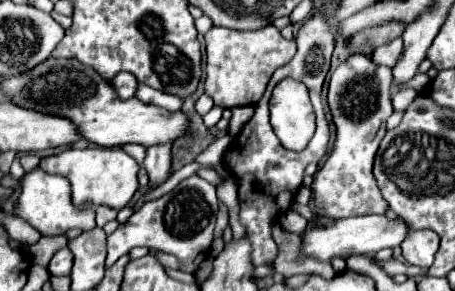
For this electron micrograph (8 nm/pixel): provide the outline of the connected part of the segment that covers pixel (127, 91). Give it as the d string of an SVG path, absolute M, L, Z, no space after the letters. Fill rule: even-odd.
M120 72L118 76L114 76L114 80L110 84L114 84L114 90L122 100L132 98L136 92L136 86L138 86L136 78L130 72Z

